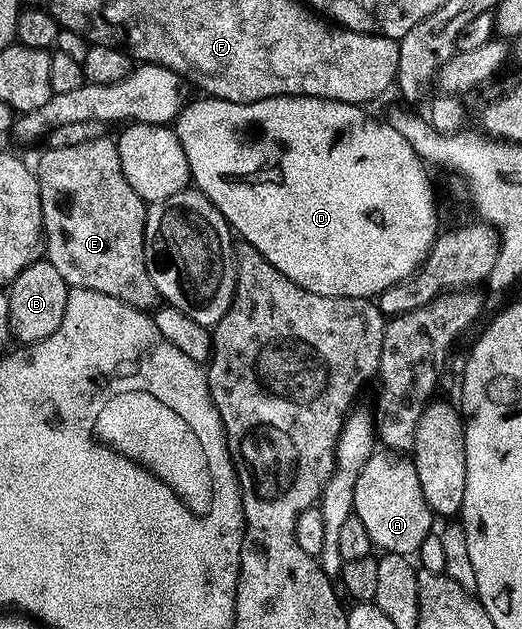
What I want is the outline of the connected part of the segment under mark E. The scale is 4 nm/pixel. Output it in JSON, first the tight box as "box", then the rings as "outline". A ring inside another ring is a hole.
{"box":[36,138,160,310],"outline":[[[103,138],[84,142],[80,146],[47,147],[38,160],[36,175],[42,199],[42,230],[44,252],[60,272],[70,288],[87,288],[123,300],[139,310],[159,307],[160,297],[146,265],[146,210],[147,201],[138,197],[128,186],[120,166],[120,154],[113,139]]]}

